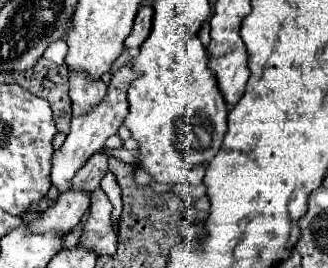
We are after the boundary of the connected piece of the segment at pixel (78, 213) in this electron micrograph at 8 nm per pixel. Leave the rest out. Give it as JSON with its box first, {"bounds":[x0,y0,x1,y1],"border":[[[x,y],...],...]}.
{"bounds":[31,190,91,232],"border":[[[69,190],[57,198],[57,202],[47,210],[43,220],[35,222],[31,226],[31,232],[45,232],[45,230],[61,230],[69,232],[73,230],[79,222],[81,216],[89,210],[89,194],[91,192],[79,192],[79,190]]]}

